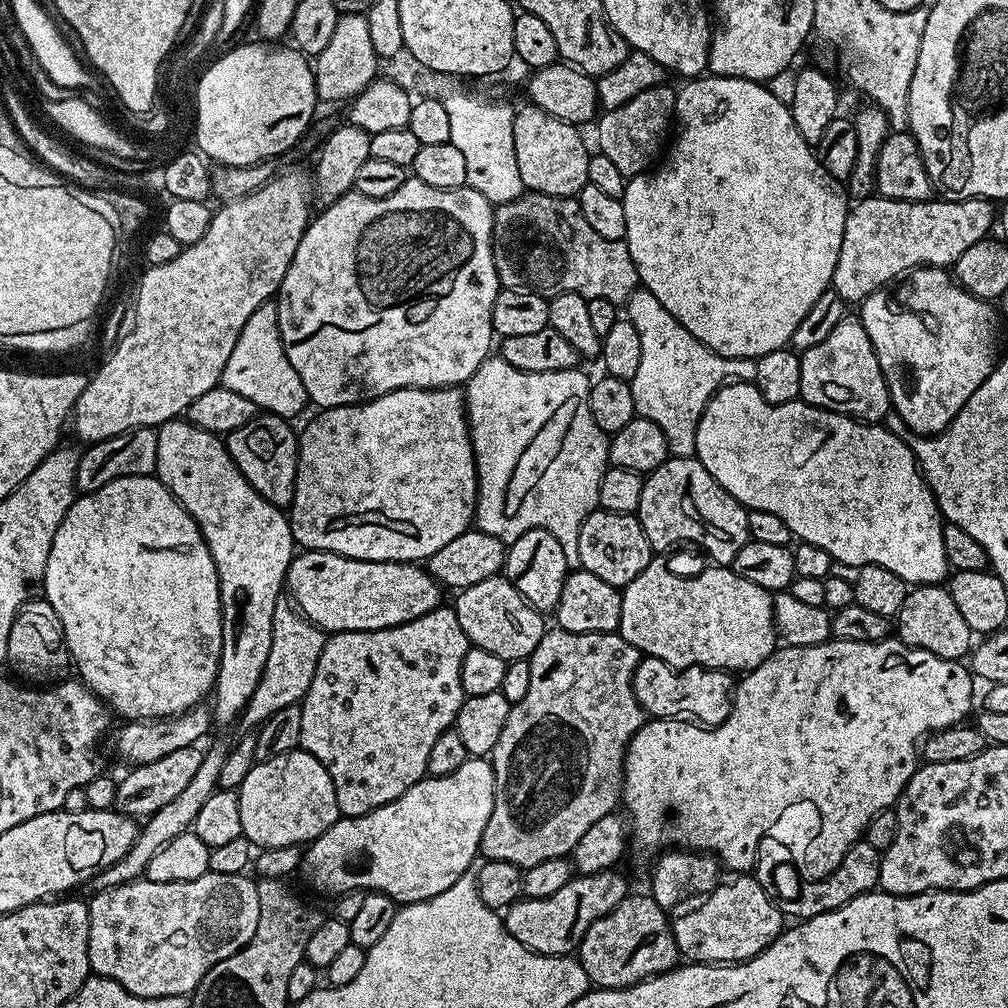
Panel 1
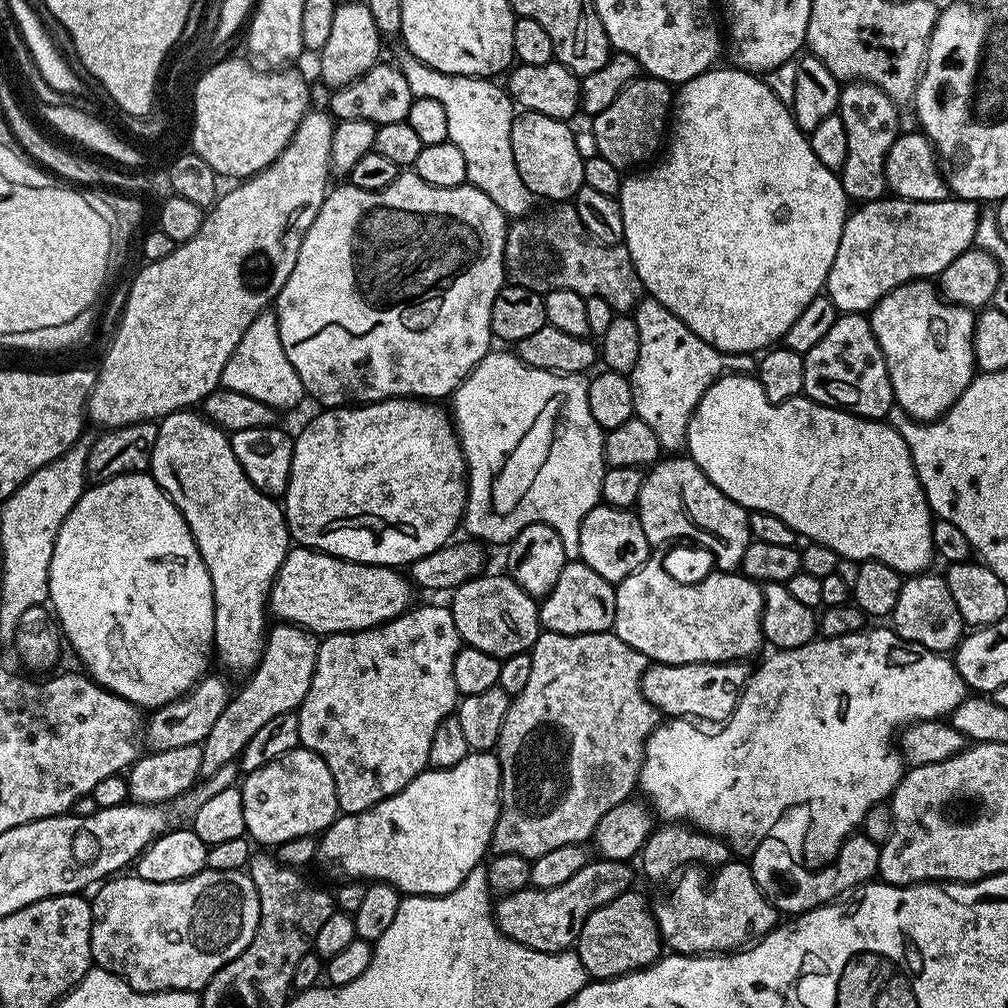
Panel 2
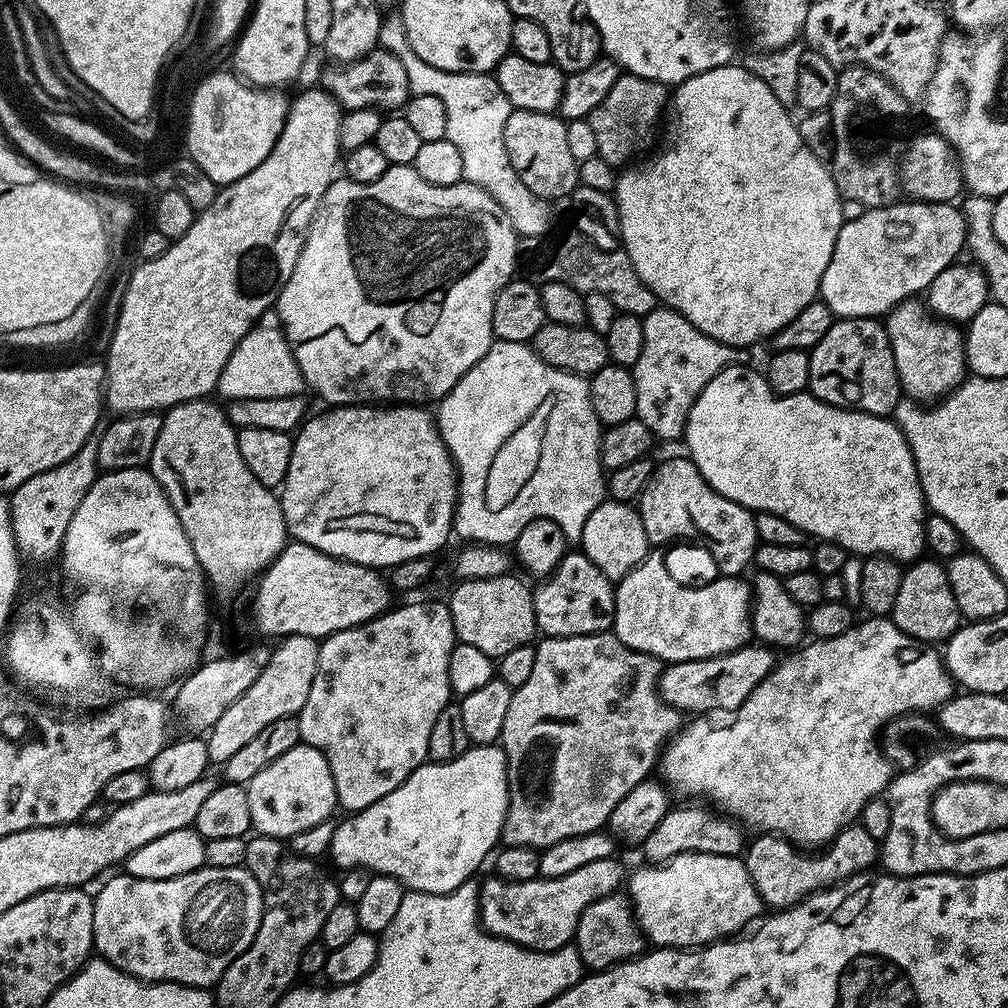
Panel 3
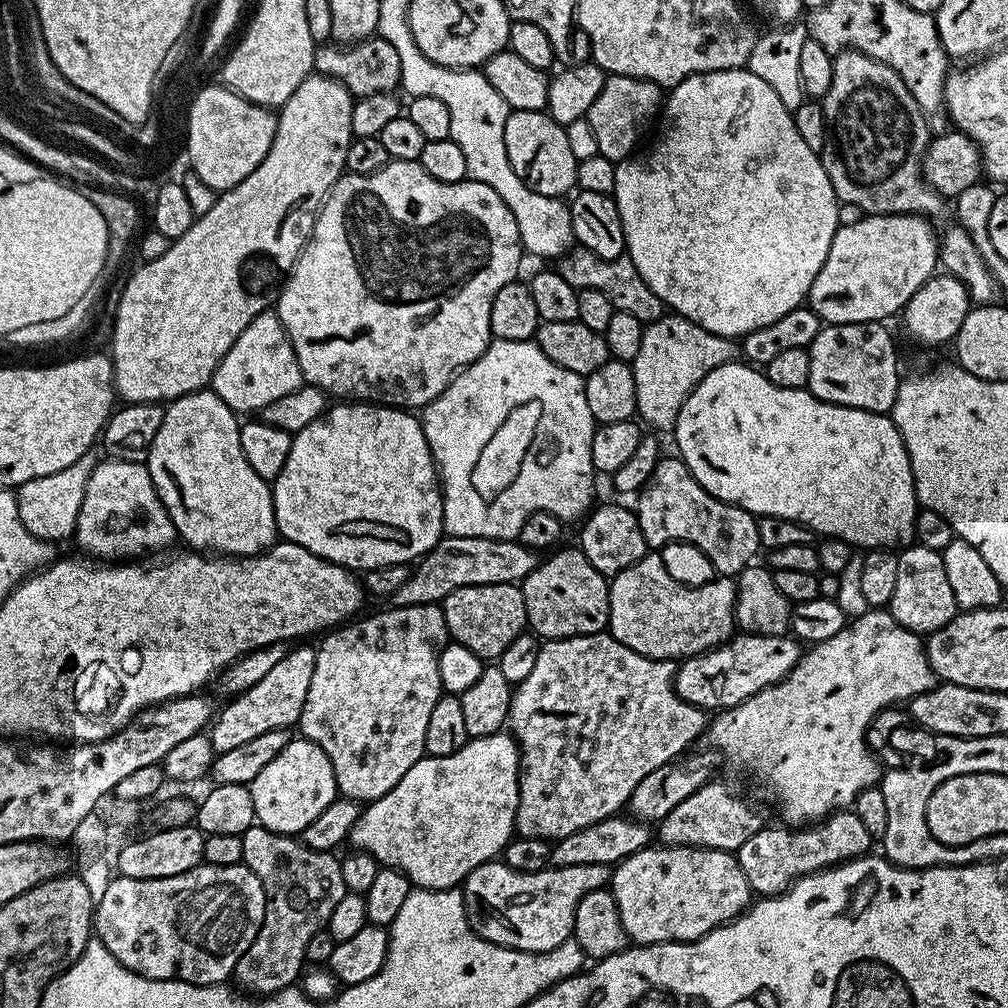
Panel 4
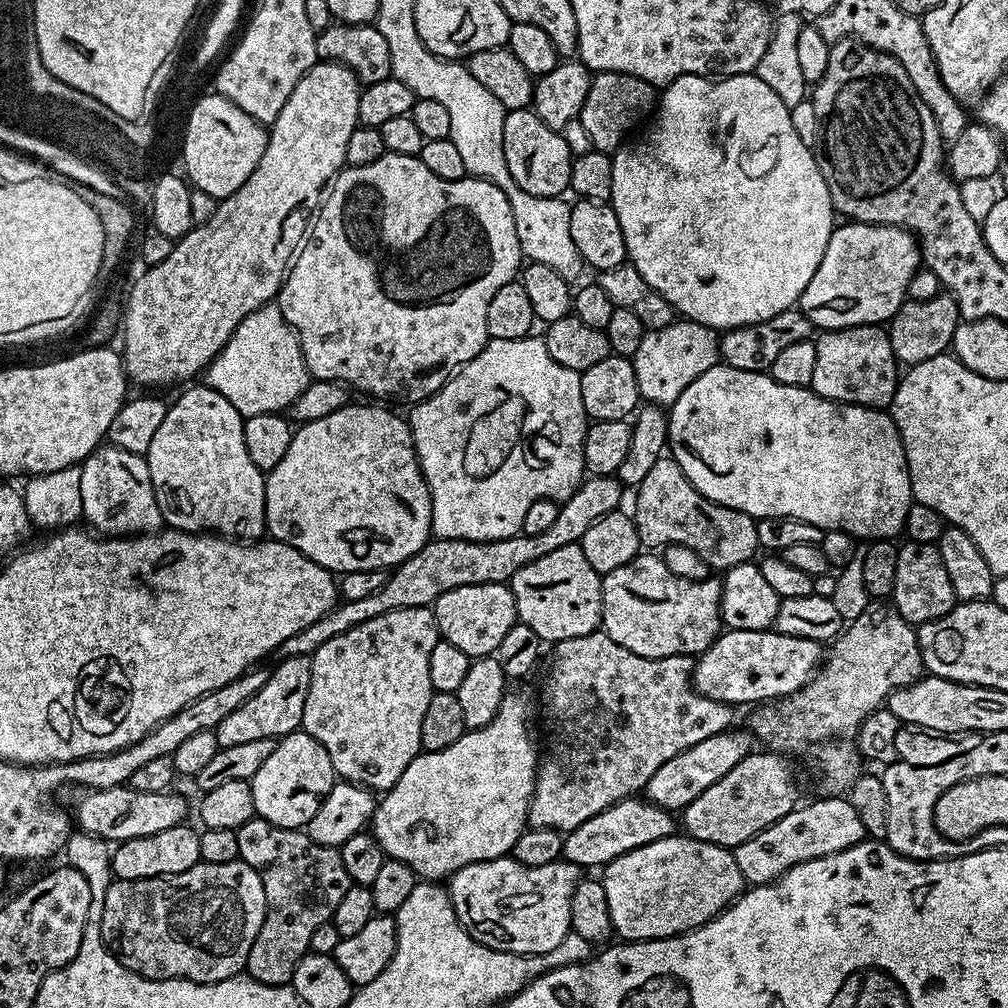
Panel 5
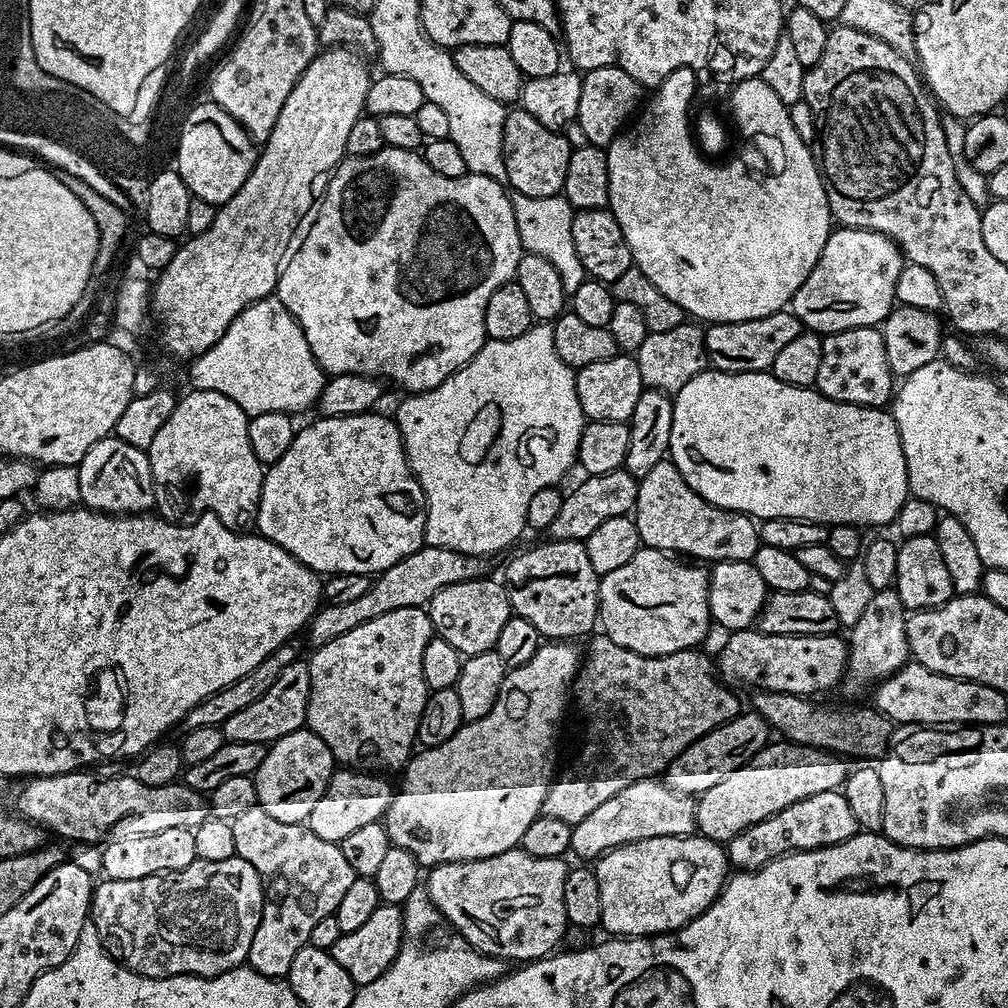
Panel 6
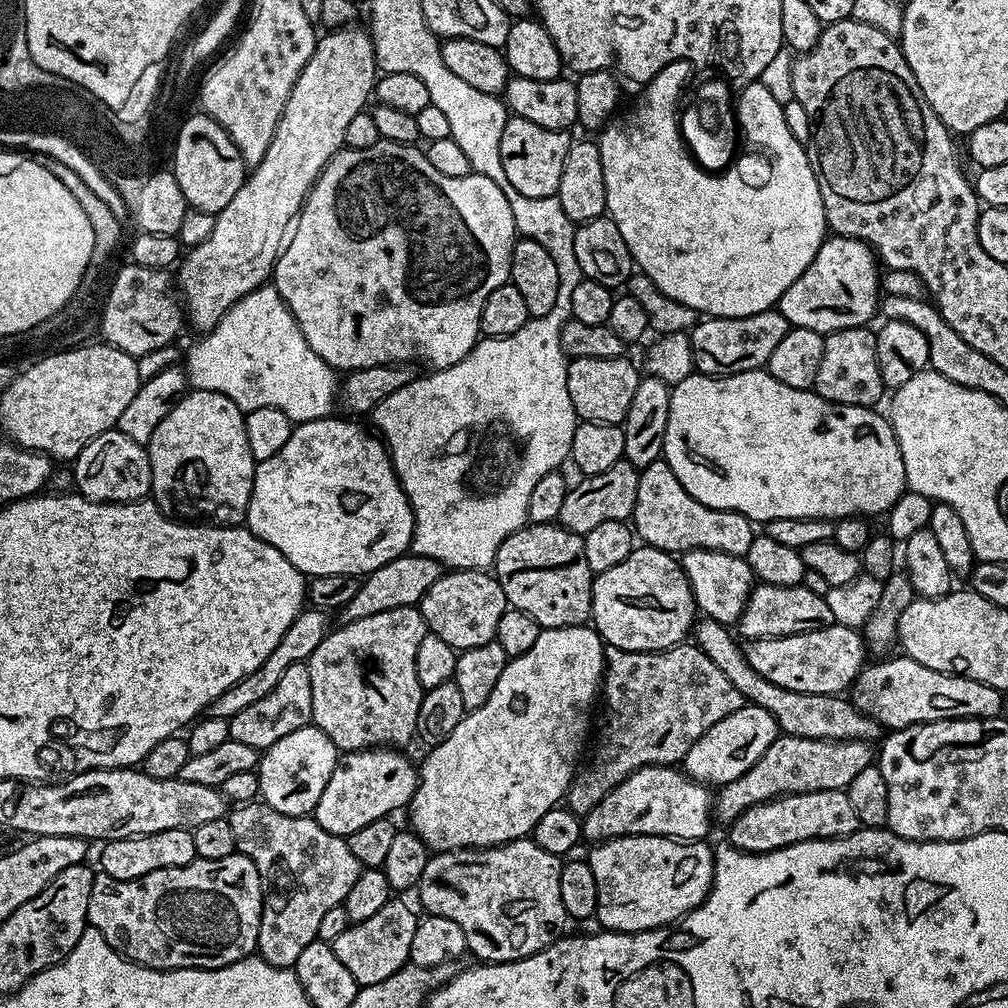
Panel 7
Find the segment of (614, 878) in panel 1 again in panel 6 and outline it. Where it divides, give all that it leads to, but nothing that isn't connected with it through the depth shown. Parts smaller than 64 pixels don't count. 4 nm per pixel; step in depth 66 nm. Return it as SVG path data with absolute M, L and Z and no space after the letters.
M517 846L502 854L494 854L494 858L437 864L427 873L426 891L441 917L449 920L472 948L486 956L498 956L505 962L531 962L549 955L557 947L555 944L565 939L570 927L564 901L570 871L568 862L564 858L534 858Z

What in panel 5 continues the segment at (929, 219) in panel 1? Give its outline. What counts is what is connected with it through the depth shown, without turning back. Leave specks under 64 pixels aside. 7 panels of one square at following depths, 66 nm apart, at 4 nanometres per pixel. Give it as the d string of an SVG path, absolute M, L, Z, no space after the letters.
M844 222L841 228L840 225L833 227L826 254L822 254L822 262L818 270L814 270L814 278L810 278L806 290L802 290L798 310L816 330L853 328L863 324L883 325L891 321L892 315L909 299L908 287L921 268L920 246L913 233L889 224Z

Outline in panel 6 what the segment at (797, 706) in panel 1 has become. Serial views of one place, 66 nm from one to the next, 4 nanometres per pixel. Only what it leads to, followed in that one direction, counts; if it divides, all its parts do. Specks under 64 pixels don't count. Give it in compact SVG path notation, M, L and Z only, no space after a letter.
M895 587L873 592L870 606L866 606L866 614L858 618L858 622L850 629L850 635L846 640L848 645L846 684L852 688L864 688L867 684L872 686L887 676L894 675L898 669L909 663L907 621L904 603L902 598L898 598Z

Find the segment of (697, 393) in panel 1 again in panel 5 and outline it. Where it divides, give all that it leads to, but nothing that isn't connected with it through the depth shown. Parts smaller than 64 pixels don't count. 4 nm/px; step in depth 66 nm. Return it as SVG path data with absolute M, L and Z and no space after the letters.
M677 318L672 321L670 326L662 326L662 330L645 331L638 350L630 359L634 366L634 374L638 378L641 401L671 406L682 394L682 390L686 390L686 386L690 386L690 382L694 382L694 378L706 374L706 370L710 370L720 360L720 336L704 324Z

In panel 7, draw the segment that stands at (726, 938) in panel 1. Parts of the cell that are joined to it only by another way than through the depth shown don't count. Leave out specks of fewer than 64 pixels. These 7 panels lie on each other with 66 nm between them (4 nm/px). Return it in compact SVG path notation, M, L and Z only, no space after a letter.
M615 836L612 840L606 840L595 845L592 853L586 856L590 870L594 870L594 882L598 886L598 906L596 907L595 923L600 923L601 929L609 932L649 932L655 928L667 929L684 919L688 913L695 910L708 896L712 889L714 878L714 866L716 854L713 845L708 845L704 840L677 840L670 836Z

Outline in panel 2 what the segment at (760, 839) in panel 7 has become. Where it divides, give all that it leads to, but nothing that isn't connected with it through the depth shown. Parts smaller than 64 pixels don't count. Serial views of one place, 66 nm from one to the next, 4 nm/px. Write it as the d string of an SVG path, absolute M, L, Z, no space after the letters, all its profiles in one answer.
M863 834L848 836L846 842L842 842L836 857L828 864L805 866L803 863L796 862L793 868L786 869L784 876L776 880L776 856L786 855L787 847L789 848L789 845L781 837L771 835L758 842L758 846L750 853L754 882L760 887L764 897L772 901L781 913L809 912L823 904L831 904L833 900L847 896L852 889L877 879L880 845L870 842L870 838L866 838Z

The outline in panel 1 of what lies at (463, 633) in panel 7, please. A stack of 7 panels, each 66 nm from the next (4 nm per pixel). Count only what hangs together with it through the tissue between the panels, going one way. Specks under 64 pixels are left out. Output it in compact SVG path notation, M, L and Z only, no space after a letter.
M501 574L486 578L486 582L478 582L478 586L459 589L455 596L458 626L462 626L471 647L490 650L490 654L498 654L498 658L506 661L528 660L538 642L542 642L546 631L545 617L534 606L530 606L522 594L518 594L507 576Z

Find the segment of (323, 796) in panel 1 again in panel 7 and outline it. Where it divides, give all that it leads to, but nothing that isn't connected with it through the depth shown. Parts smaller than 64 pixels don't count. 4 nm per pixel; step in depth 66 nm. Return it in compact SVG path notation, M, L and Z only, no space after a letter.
M309 722L286 734L286 738L278 738L274 746L263 749L258 765L259 799L278 810L278 814L306 816L315 813L318 798L322 798L322 790L326 790L326 782L330 782L330 774L334 774L337 759L338 750L334 742Z

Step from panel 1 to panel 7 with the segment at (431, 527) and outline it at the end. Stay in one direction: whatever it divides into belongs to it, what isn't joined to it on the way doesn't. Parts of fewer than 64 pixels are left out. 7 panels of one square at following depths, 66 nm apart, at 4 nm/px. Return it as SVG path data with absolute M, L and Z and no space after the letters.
M329 414L322 420L305 420L297 423L290 434L290 442L274 454L274 458L266 458L259 461L254 474L254 486L250 494L250 506L246 517L246 527L253 532L258 540L266 542L274 550L287 558L288 562L295 566L298 572L303 572L305 577L321 576L322 574L346 574L357 578L386 566L394 558L405 555L412 547L412 535L414 534L414 514L412 503L404 492L400 480L396 477L396 471L392 465L392 458L388 455L387 447L375 431L367 432L360 424L355 424L355 419L344 418L339 420L336 414Z

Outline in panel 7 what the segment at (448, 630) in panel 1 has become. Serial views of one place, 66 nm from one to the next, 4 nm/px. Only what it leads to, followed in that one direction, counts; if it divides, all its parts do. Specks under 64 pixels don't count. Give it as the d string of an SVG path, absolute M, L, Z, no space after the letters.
M419 607L399 608L398 610L382 610L382 614L370 614L370 618L358 618L358 622L340 624L333 627L328 635L324 637L318 650L308 659L307 666L310 670L310 694L312 695L312 719L311 723L334 742L334 746L341 753L361 752L364 748L375 748L377 746L404 746L414 740L416 727L418 726L418 706L422 706L425 688L418 682L418 670L414 670L414 657L418 655L418 645L422 643L422 638L429 635L428 627L424 624L424 619Z

